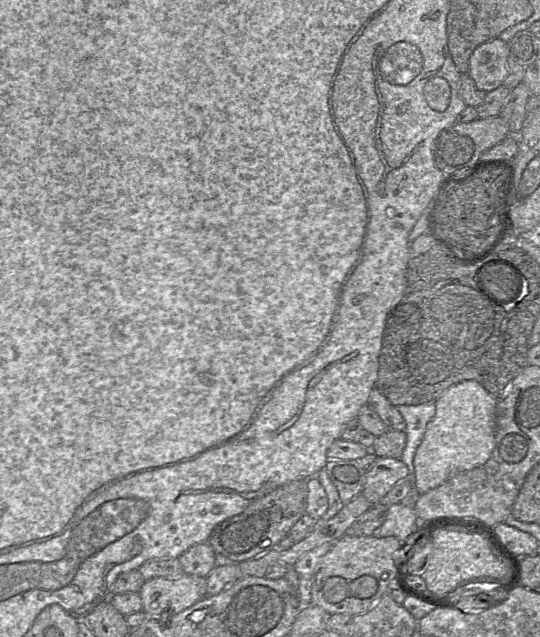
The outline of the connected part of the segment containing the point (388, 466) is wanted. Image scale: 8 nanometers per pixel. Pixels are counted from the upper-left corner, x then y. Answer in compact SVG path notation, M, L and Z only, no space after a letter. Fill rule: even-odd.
M377 457L366 471L362 495L371 504L380 500L399 482L408 479L408 468L400 459Z

